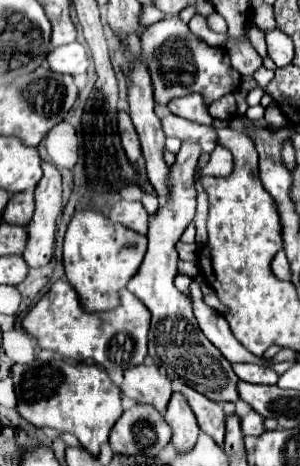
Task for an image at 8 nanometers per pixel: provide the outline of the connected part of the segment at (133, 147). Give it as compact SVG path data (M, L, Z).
M119 111L119 135L121 135L121 143L129 161L137 163L143 157L143 153L141 153L141 143L139 143L139 137L137 137L135 125L131 123L129 113Z

